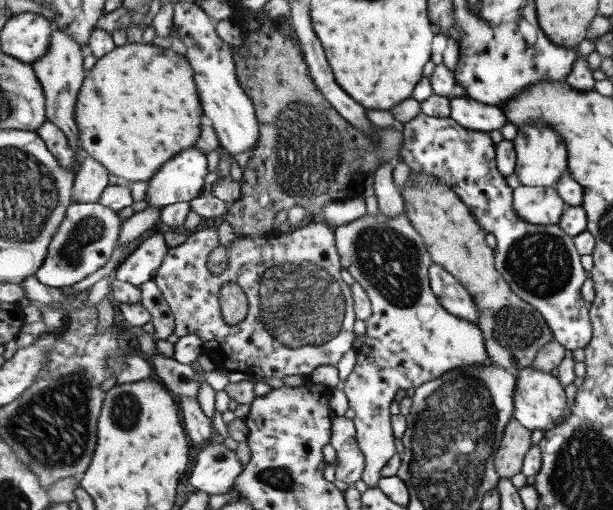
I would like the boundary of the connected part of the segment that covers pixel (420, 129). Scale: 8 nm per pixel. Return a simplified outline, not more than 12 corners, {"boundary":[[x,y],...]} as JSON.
{"boundary":[[423,112],[412,175],[458,193],[496,264],[568,350],[593,340],[574,237],[514,208],[489,132]]}

